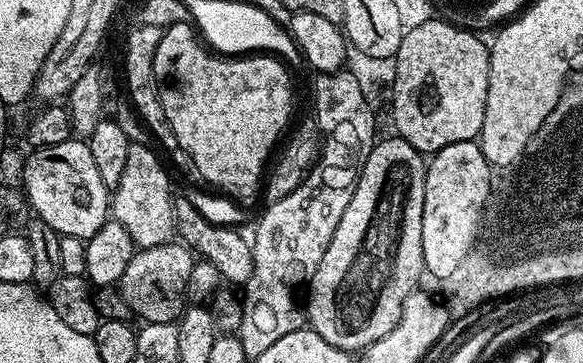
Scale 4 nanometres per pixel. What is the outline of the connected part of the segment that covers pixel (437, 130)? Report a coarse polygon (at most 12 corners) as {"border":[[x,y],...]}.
{"border":[[403,31],[394,128],[433,154],[482,131],[487,41]]}

